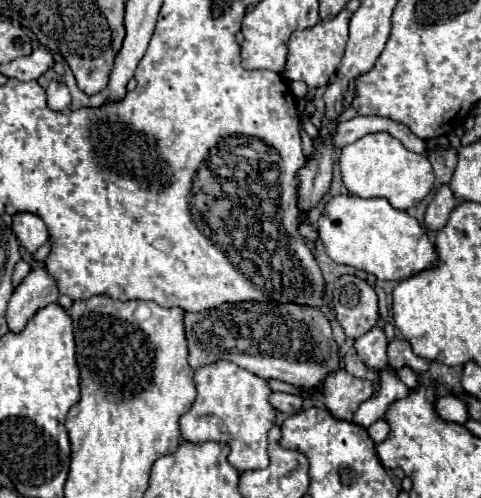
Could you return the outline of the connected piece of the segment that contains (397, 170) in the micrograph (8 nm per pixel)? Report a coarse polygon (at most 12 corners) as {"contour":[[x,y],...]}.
{"contour":[[388,133],[346,145],[338,159],[350,195],[420,203],[430,161]]}

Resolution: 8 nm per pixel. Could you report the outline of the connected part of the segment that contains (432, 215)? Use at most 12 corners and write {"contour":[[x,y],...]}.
{"contour":[[440,185],[424,217],[426,227],[440,231],[454,207],[452,189]]}

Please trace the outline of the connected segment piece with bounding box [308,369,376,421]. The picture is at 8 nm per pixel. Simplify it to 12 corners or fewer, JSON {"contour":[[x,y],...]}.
{"contour":[[346,371],[328,375],[308,393],[342,421],[352,421],[376,381]]}

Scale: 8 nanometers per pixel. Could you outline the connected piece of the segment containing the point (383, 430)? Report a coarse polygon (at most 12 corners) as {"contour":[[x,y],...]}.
{"contour":[[384,419],[368,427],[368,435],[378,445],[388,439],[390,427]]}

